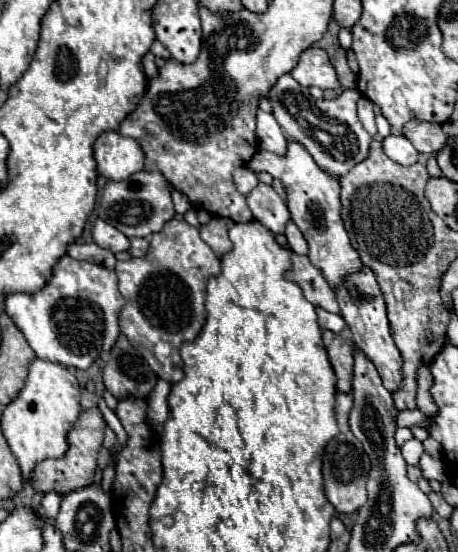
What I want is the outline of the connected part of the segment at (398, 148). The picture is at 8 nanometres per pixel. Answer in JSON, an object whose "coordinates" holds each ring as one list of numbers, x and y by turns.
{"coordinates":[[389,134,383,140,383,150,389,158,393,158,393,162,401,164,401,166,409,166,417,162,419,152,413,148,411,140,407,140,403,134]]}

